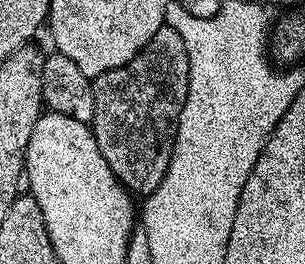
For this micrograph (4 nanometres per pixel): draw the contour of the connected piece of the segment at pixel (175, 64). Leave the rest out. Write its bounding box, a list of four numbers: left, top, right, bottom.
[92,25,189,197]

